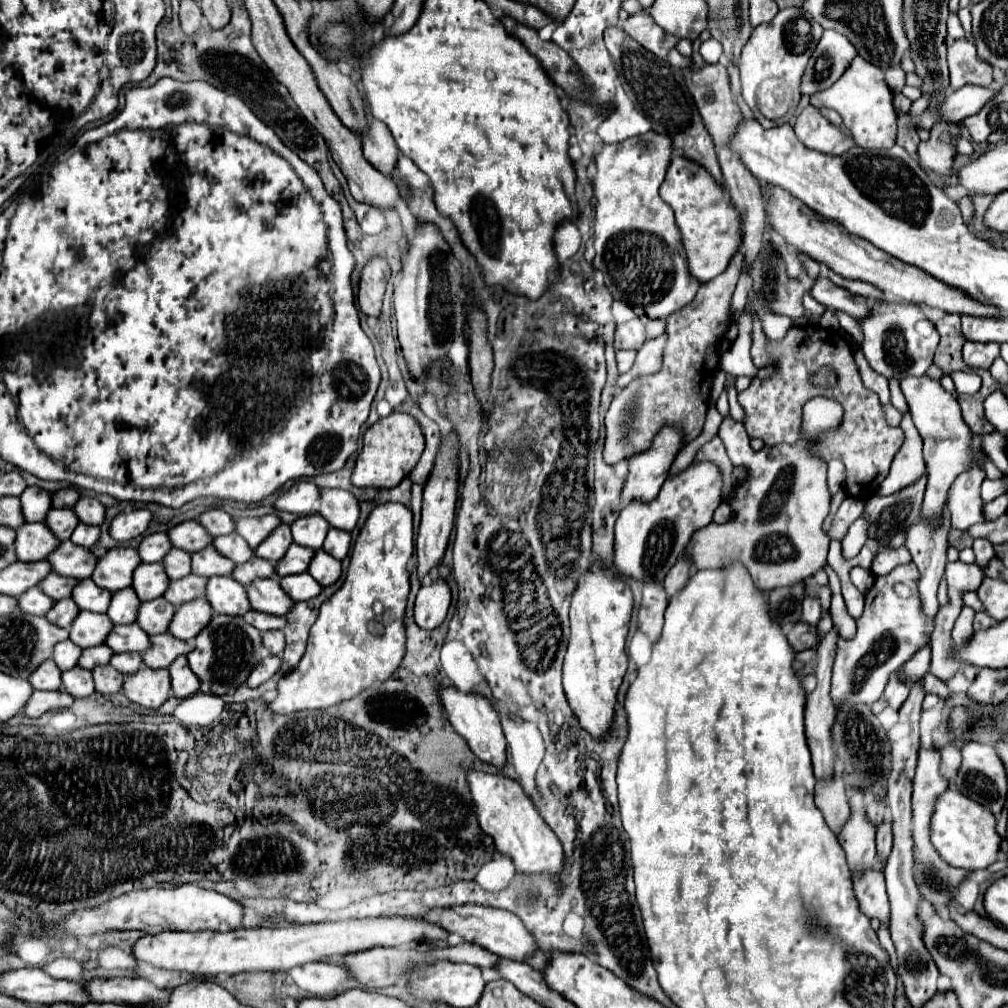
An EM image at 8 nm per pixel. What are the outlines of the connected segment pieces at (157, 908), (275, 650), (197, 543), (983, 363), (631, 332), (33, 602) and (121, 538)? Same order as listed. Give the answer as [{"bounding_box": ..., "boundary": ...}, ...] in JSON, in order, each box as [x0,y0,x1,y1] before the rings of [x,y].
[{"bounding_box":[62,884,242,936],"boundary":[[[182,884],[178,888],[150,888],[122,894],[98,908],[78,910],[62,924],[64,932],[74,936],[104,934],[108,930],[142,930],[146,934],[160,934],[164,930],[214,930],[220,922],[226,922],[232,930],[242,928],[242,906],[234,900],[214,892],[198,888],[196,884]]]},{"bounding_box":[262,630,284,656],"boundary":[[[266,630],[262,634],[262,644],[264,648],[274,654],[274,656],[282,656],[282,650],[284,650],[284,632],[282,630]]]},{"bounding_box":[166,520,212,552],"boundary":[[[196,520],[176,524],[166,534],[174,548],[180,548],[186,552],[196,552],[196,550],[202,550],[208,544],[212,544],[212,536]]]},{"bounding_box":[962,342,1000,370],"boundary":[[[966,342],[962,348],[962,358],[970,368],[988,370],[998,354],[1000,346],[995,342]]]},{"bounding_box":[614,318,644,350],"boundary":[[[634,318],[630,322],[624,322],[624,324],[618,324],[616,326],[616,334],[614,334],[614,348],[620,350],[620,348],[634,348],[638,350],[638,346],[644,344],[644,324],[642,320]]]},{"bounding_box":[18,586,54,616],"boundary":[[[38,586],[26,590],[24,594],[18,596],[18,608],[24,614],[42,614],[44,616],[52,608],[52,604],[54,604],[54,600],[46,598],[46,594]]]},{"bounding_box":[110,508,152,542],"boundary":[[[138,508],[138,510],[130,510],[128,514],[126,512],[120,512],[118,516],[112,518],[110,522],[110,536],[116,540],[116,542],[126,542],[126,540],[132,540],[136,536],[140,536],[148,524],[150,524],[150,518],[152,514],[144,508]]]}]

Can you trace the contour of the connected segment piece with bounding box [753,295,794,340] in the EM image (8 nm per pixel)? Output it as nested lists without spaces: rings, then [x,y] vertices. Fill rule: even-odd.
[[[757,295],[753,297],[755,310],[762,322],[765,334],[773,340],[781,340],[786,332],[794,326],[793,321],[786,316],[778,315],[756,303]]]

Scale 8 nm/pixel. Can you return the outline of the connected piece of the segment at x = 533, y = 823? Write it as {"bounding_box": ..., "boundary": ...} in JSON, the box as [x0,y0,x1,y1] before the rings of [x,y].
{"bounding_box":[466,770,564,876],"boundary":[[[468,770],[466,780],[476,804],[478,824],[494,840],[496,850],[508,854],[518,872],[548,872],[558,876],[564,866],[562,844],[556,834],[546,826],[544,818],[540,816],[530,796],[522,790],[522,786],[512,778],[500,774],[486,774],[478,770]]]}

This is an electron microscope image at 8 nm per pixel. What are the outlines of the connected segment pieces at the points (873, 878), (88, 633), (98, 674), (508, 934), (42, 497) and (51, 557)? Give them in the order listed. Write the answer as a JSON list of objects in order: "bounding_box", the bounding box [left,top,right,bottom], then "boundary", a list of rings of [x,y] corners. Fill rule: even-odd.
[{"bounding_box":[852,872,890,922],"boundary":[[[862,872],[852,876],[854,882],[854,894],[860,902],[862,912],[868,918],[878,918],[880,922],[890,920],[890,904],[886,896],[884,878],[880,872]]]},{"bounding_box":[70,612,112,648],"boundary":[[[80,612],[70,626],[70,640],[80,648],[98,646],[106,640],[108,632],[112,630],[112,622],[106,614],[94,612]]]},{"bounding_box":[92,664,124,694],"boundary":[[[108,664],[92,668],[92,678],[94,678],[94,688],[100,694],[116,694],[122,690],[122,678],[124,676]]]},{"bounding_box":[426,906,538,962],"boundary":[[[458,906],[458,908],[450,908],[450,910],[428,910],[426,914],[428,922],[434,922],[438,926],[444,926],[448,932],[460,934],[466,942],[474,942],[484,946],[486,950],[498,954],[500,958],[508,958],[508,960],[516,960],[516,962],[526,962],[528,956],[532,956],[538,946],[532,934],[528,934],[526,926],[522,924],[522,920],[508,912],[508,910],[498,910],[498,908],[486,908],[486,906]]]},{"bounding_box":[20,486,52,522],"boundary":[[[28,486],[22,492],[20,502],[22,502],[22,516],[26,522],[42,522],[46,518],[46,512],[52,508],[50,492],[38,486]]]},{"bounding_box":[46,540,96,580],"boundary":[[[70,540],[60,542],[58,548],[52,554],[48,554],[46,560],[50,562],[54,572],[58,572],[60,576],[76,578],[76,580],[92,576],[96,566],[96,556],[88,548],[78,548]]]}]

